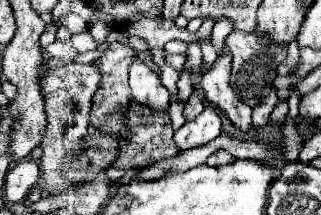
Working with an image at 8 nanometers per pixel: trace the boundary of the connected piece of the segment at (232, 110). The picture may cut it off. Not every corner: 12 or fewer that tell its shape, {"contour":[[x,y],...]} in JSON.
{"contour":[[230,54],[202,76],[204,98],[246,134],[252,108],[230,86]]}

